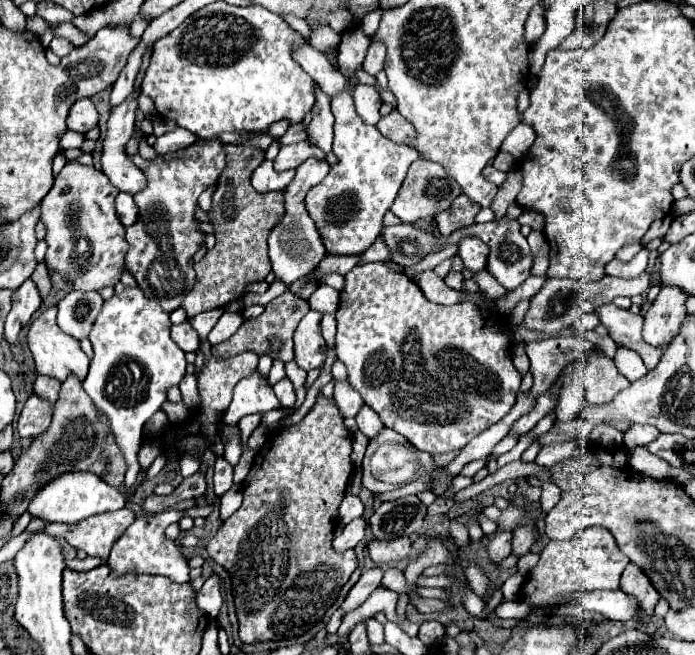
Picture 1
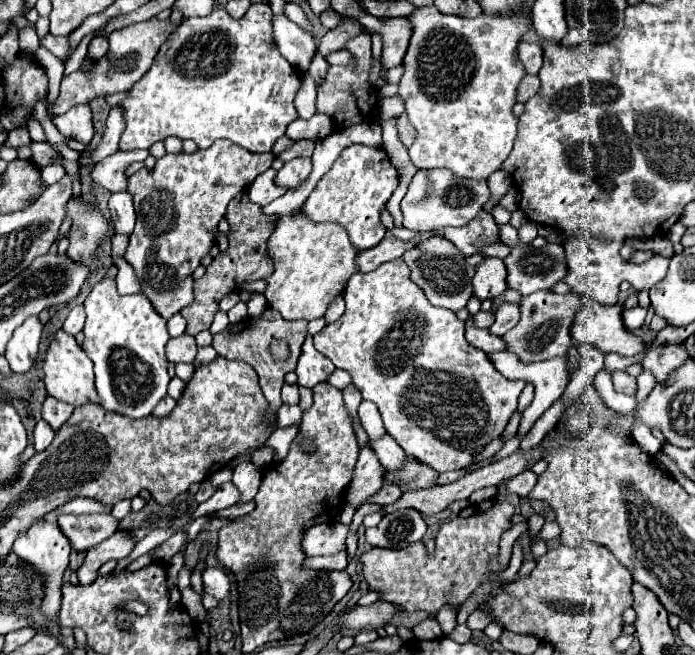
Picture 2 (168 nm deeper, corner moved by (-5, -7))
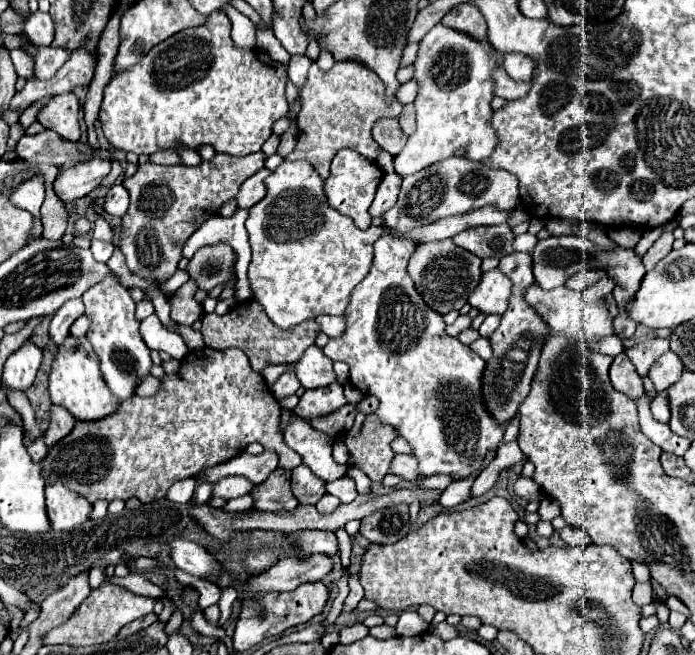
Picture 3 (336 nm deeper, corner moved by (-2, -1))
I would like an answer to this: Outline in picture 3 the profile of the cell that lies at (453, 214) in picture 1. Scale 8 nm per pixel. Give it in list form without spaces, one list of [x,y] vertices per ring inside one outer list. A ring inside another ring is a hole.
[[[507,224],[499,226],[479,226],[479,228],[469,228],[459,234],[455,234],[451,240],[473,252],[479,258],[503,258],[503,254],[513,254],[513,238],[515,234]]]

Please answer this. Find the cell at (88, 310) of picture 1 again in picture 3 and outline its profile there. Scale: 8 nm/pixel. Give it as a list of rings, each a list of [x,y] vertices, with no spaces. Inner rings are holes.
[[[71,300],[71,302],[65,302],[65,304],[55,312],[55,316],[53,316],[53,320],[51,320],[51,326],[49,326],[49,338],[51,338],[57,346],[61,346],[63,340],[69,336],[71,324],[73,324],[79,316],[83,316],[83,310],[85,310],[85,306],[83,306],[81,300]]]

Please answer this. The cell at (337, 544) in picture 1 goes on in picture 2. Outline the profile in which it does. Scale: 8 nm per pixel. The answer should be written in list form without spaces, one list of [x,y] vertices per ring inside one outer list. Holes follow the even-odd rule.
[[[340,550],[332,556],[310,556],[304,564],[306,568],[314,570],[346,570],[348,566],[348,550]]]

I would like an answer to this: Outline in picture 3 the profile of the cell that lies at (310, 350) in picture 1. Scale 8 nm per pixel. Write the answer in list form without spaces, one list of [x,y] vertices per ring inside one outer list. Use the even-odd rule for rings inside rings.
[[[309,346],[305,350],[303,358],[295,364],[295,370],[303,388],[323,388],[337,380],[333,360],[327,358],[317,346]]]

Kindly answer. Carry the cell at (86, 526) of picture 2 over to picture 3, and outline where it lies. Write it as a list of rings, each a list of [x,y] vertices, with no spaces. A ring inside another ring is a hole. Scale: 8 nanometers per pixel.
[[[61,482],[45,484],[45,510],[53,530],[73,530],[89,520],[91,504],[67,490]]]

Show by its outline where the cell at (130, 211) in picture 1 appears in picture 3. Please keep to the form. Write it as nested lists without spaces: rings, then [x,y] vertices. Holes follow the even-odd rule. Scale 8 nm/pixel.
[[[113,184],[105,196],[105,212],[113,216],[125,216],[129,208],[129,194],[121,184]]]

